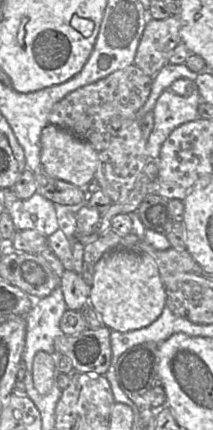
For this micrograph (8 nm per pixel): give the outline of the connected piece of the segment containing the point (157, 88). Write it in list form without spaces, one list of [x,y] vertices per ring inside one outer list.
[[[167,64],[165,65],[155,76],[153,79],[153,84],[151,87],[150,94],[145,102],[145,104],[141,107],[141,109],[137,112],[136,118],[141,122],[147,111],[151,111],[161,95],[163,91],[169,89],[171,84],[179,79],[179,78],[187,78],[195,81],[197,77],[197,73],[191,71],[186,64]]]

